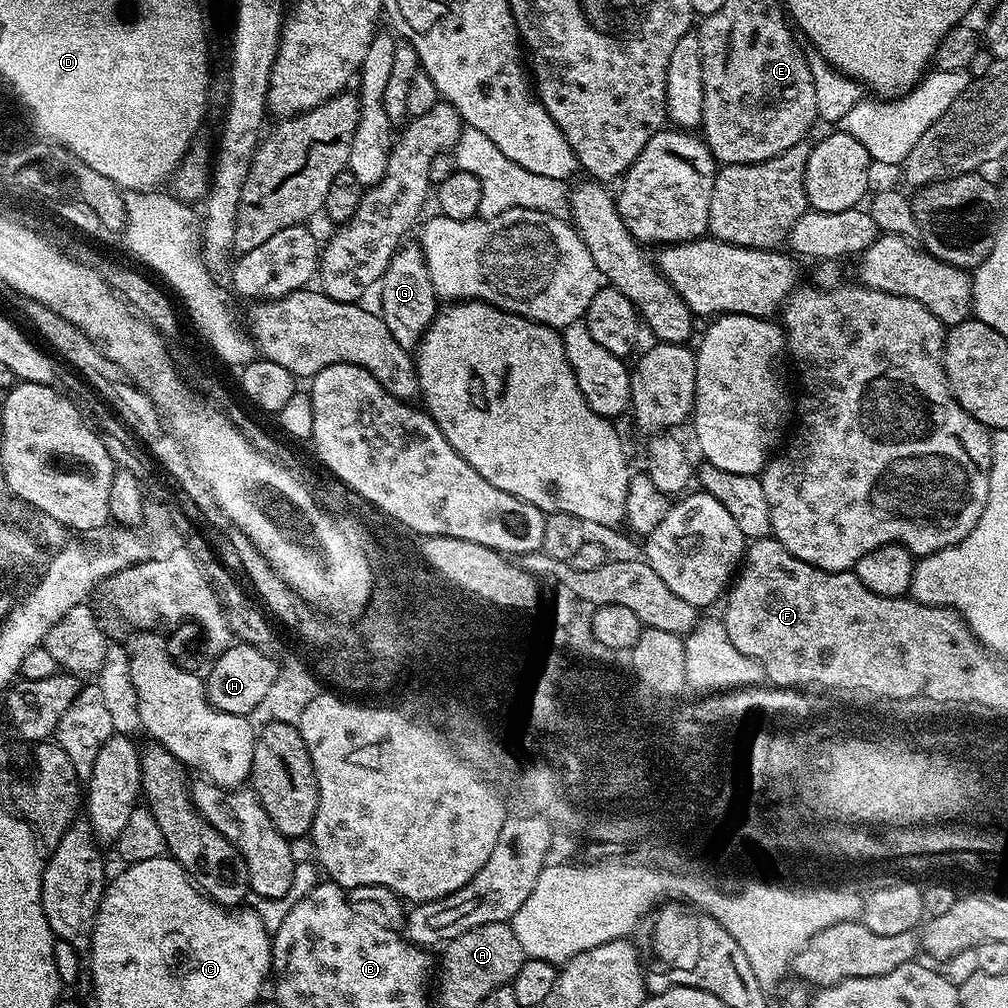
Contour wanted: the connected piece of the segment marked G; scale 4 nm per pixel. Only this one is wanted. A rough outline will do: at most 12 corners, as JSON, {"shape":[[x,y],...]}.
{"shape":[[419,243],[396,249],[378,314],[415,349],[438,311]]}

